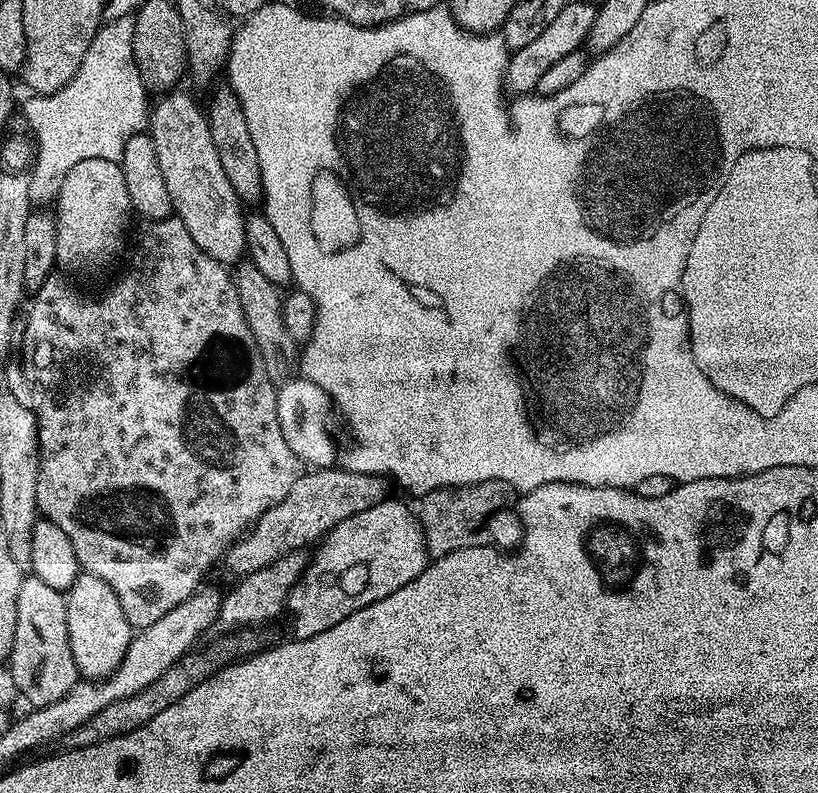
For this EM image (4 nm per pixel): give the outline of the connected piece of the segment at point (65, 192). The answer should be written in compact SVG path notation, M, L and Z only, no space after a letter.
M86 158L86 162L78 162L60 182L54 211L58 230L57 265L65 268L65 273L92 272L106 267L119 254L128 216L133 215L130 194L126 194L126 178L122 178L119 163L106 158Z

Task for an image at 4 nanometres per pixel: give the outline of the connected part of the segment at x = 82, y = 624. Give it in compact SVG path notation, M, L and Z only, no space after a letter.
M81 571L80 577L70 586L66 593L68 601L68 633L70 650L74 654L76 671L81 677L90 680L103 680L122 662L126 646L130 646L134 629L126 622L122 614L122 605L118 603L118 594L94 578L94 574Z

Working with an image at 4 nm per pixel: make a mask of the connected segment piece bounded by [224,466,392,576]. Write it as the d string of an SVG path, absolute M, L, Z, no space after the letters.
M340 466L303 471L286 497L260 515L247 534L231 545L225 552L224 563L234 576L264 569L287 553L317 543L338 522L387 499L389 490L392 486L387 477L352 472Z

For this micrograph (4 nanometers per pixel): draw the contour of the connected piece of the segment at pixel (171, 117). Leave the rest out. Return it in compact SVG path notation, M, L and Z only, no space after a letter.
M169 91L157 99L160 100L157 104L155 101L151 105L147 131L154 142L154 151L158 154L158 166L162 170L162 179L166 182L166 191L170 193L173 213L186 226L186 230L190 230L190 238L198 242L201 250L210 254L210 258L214 258L219 264L232 266L246 252L246 212L241 200L236 197L234 186L230 186L226 173L222 171L218 150L214 150L214 138L210 138L210 126L205 109L201 105L200 108L196 105L194 97L180 91Z

